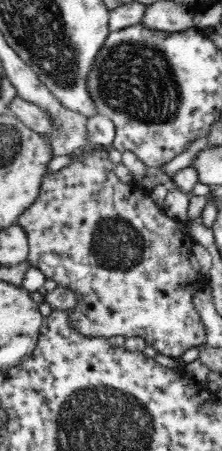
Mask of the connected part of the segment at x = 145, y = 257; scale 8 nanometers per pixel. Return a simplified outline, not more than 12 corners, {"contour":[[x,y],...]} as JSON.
{"contour":[[107,151],[41,180],[27,263],[71,327],[206,342],[192,237]]}

